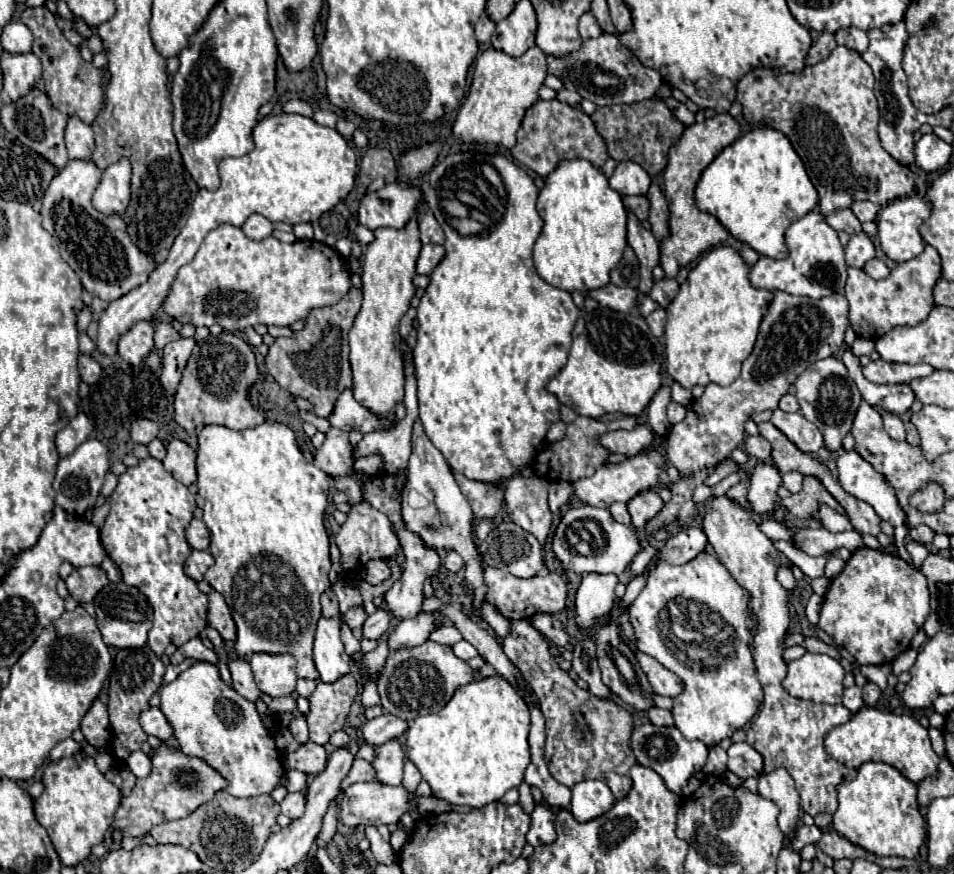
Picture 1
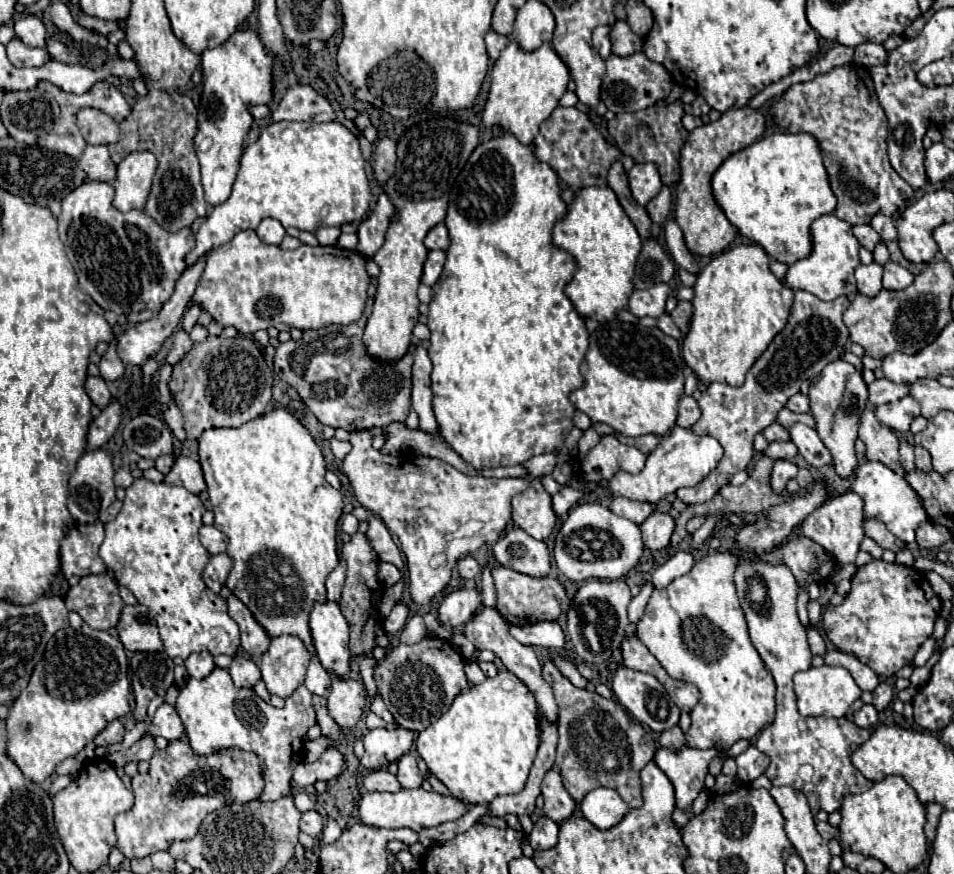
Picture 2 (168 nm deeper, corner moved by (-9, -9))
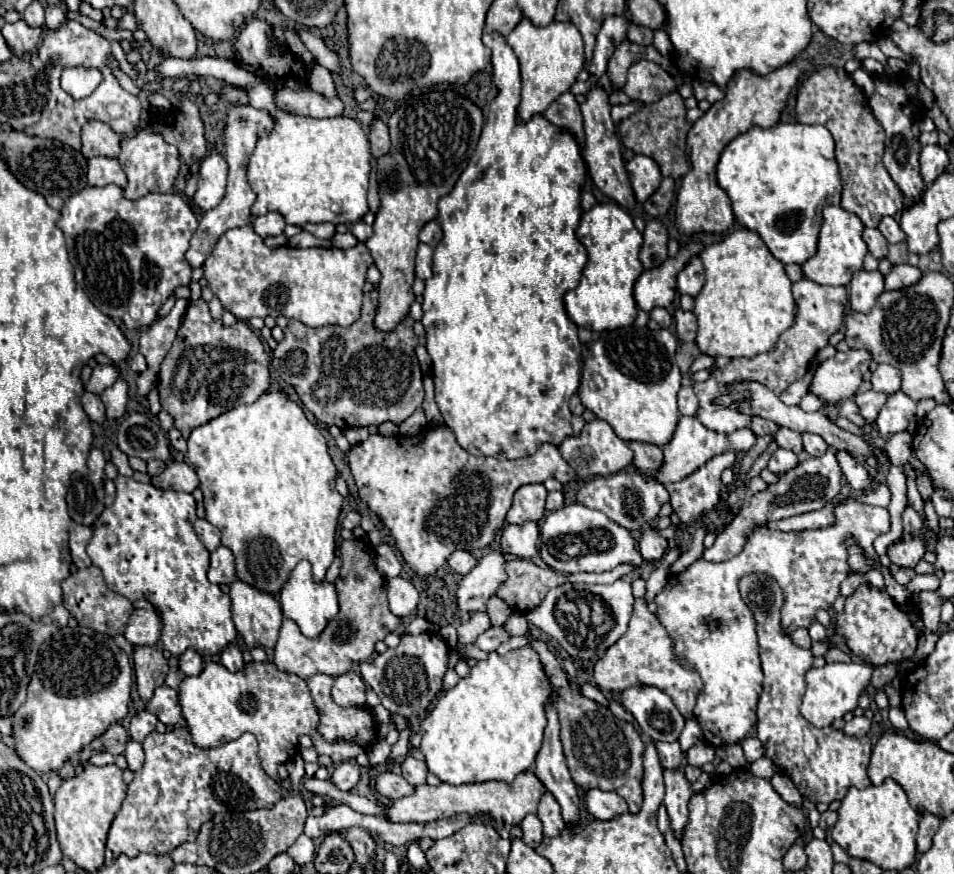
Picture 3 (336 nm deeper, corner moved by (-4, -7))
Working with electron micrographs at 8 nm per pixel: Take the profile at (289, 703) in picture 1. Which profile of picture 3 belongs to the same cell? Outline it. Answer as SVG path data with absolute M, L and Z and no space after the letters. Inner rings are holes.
M268 660L250 662L238 672L230 672L218 662L208 662L200 676L184 678L178 692L182 714L196 746L216 748L240 738L244 732L252 732L258 738L262 768L274 780L280 780L276 772L278 764L284 764L298 750L298 738L304 734L312 738L316 752L330 756L334 764L352 760L364 752L352 742L326 742L316 730L318 710L312 702L306 680L276 670L276 664Z

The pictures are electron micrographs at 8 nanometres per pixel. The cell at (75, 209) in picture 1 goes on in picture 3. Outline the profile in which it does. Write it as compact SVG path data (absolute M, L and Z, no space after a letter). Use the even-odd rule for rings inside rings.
M114 184L84 188L66 200L58 228L64 232L80 288L100 312L120 318L128 330L156 322L166 298L178 286L190 284L192 266L188 266L186 250L198 228L198 218L176 192L128 200Z

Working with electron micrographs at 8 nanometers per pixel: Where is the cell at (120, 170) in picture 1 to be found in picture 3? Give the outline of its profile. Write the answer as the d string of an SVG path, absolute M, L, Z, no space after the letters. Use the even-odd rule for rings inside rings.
M140 128L134 136L124 138L120 146L122 152L118 156L118 162L128 176L128 186L124 188L126 198L136 200L152 192L170 192L174 188L174 180L178 178L180 172L180 152L176 150L176 146L164 142L164 138L160 138L160 134L152 132L150 128Z

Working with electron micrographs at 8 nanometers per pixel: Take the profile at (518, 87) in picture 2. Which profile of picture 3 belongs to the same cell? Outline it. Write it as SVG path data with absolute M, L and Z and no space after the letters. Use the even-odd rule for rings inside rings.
M528 18L506 36L508 44L516 52L522 70L522 102L518 106L518 118L530 120L534 114L542 114L560 94L568 92L576 82L576 76L584 68L584 40L572 22L552 20L548 26L534 26Z

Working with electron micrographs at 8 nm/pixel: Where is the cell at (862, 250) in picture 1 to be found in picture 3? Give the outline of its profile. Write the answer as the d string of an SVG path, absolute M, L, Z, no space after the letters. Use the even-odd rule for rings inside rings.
M858 270L850 282L850 308L868 314L876 304L876 298L884 292L884 280L880 272Z

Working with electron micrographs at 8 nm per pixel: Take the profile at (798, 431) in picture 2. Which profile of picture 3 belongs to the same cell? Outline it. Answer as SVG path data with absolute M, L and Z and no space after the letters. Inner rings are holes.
M806 432L806 434L802 434L802 438L804 438L804 450L806 450L810 456L822 456L822 454L828 450L828 444L826 444L824 438L818 436L818 434Z

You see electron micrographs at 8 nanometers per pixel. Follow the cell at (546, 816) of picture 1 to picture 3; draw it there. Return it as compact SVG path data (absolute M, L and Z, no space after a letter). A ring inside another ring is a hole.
M528 814L528 816L522 820L520 828L522 828L522 832L524 832L522 840L524 840L530 848L536 848L536 846L542 842L542 838L544 838L544 834L542 834L542 822L540 822L540 818L538 818L536 814Z

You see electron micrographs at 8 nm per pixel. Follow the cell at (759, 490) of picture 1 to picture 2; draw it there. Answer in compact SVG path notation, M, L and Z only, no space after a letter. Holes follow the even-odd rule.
M777 460L775 466L773 466L773 472L771 472L771 490L775 494L783 494L787 482L791 478L795 478L797 474L797 466L789 460Z

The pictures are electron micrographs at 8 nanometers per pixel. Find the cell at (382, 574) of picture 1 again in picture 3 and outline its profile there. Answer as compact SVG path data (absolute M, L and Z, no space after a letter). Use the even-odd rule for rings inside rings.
M384 542L376 548L376 568L384 578L394 578L402 572L402 562L398 560L396 552Z

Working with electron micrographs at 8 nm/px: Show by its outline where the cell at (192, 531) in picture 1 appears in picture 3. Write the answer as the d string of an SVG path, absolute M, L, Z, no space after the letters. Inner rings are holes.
M196 520L194 522L194 530L200 538L200 542L212 552L220 546L220 530L216 526L212 526L208 520Z

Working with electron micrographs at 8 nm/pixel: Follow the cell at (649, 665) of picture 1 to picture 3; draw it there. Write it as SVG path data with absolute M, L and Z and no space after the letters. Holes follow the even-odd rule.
M636 598L634 614L630 618L626 634L616 644L612 644L596 662L594 680L600 690L608 692L624 692L632 686L656 686L672 698L684 718L692 716L696 698L704 686L700 674L696 674L696 670L692 670L688 664L674 656L674 642L670 634L666 634L660 620L648 610L644 598Z

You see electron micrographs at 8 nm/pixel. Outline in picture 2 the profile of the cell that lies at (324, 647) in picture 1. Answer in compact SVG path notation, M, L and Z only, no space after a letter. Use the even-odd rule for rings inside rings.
M335 602L315 604L309 616L309 626L323 668L339 680L347 678L351 672L349 626L339 606Z

